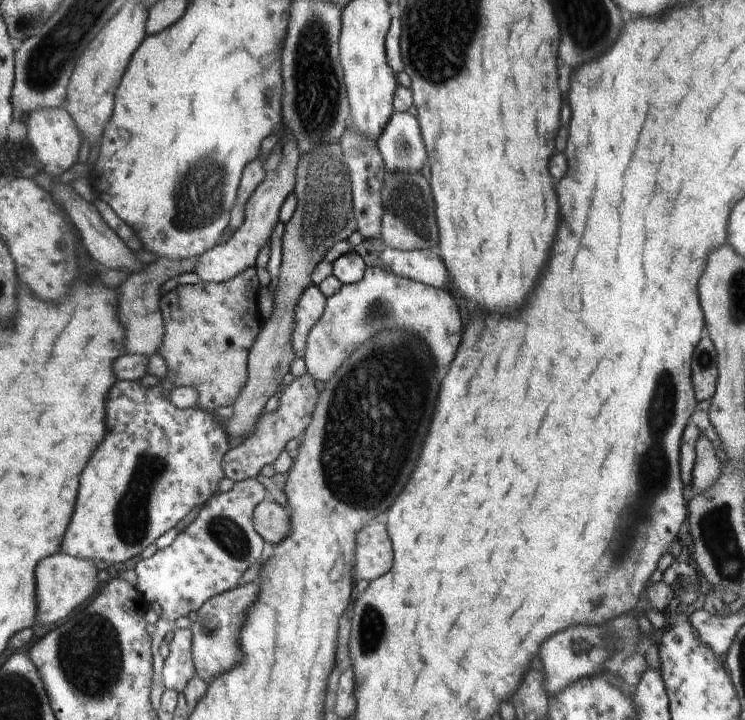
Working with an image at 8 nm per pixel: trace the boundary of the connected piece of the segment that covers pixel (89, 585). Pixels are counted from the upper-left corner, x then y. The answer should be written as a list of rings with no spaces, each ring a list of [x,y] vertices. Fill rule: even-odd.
[[[56,552],[42,560],[36,568],[36,623],[40,625],[51,625],[62,618],[66,619],[69,614],[82,606],[96,589],[103,575],[97,570],[95,562],[72,558],[64,552]]]

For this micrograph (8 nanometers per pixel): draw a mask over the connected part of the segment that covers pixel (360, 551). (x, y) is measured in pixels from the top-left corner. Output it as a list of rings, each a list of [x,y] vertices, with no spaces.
[[[386,522],[368,524],[356,536],[356,566],[354,574],[364,580],[374,580],[386,574],[392,566],[392,546],[386,532]]]

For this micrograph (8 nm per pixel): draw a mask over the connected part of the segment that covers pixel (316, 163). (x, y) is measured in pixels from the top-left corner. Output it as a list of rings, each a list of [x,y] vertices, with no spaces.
[[[339,142],[320,145],[308,152],[306,157],[300,157],[295,174],[297,205],[292,218],[285,224],[273,311],[250,349],[246,382],[232,406],[233,415],[226,424],[228,436],[244,437],[250,434],[266,401],[281,391],[282,378],[290,373],[290,364],[297,357],[293,347],[295,308],[302,293],[312,284],[310,274],[334,244],[348,240],[357,230],[350,177],[341,148]]]

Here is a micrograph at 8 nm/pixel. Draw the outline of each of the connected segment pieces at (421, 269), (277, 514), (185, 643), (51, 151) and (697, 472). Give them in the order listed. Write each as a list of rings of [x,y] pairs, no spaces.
[[[386,247],[381,252],[380,260],[384,269],[390,269],[394,274],[418,281],[428,286],[442,289],[448,284],[448,270],[434,254],[434,250],[414,249],[401,251]]]
[[[263,500],[253,512],[253,525],[256,532],[265,540],[266,545],[278,544],[290,534],[290,518],[286,510],[276,504]]]
[[[175,628],[174,638],[169,643],[169,655],[165,658],[162,672],[165,690],[182,693],[185,686],[196,676],[191,646],[191,629]]]
[[[63,107],[42,108],[42,110],[30,113],[27,117],[24,119],[28,127],[27,137],[34,147],[40,169],[51,178],[60,177],[78,161],[78,153],[83,140],[78,132],[78,126],[74,124],[74,120]]]
[[[706,435],[700,436],[696,442],[696,462],[689,495],[700,494],[706,488],[710,488],[722,474],[720,470],[722,470],[722,464],[716,456],[712,442]]]

